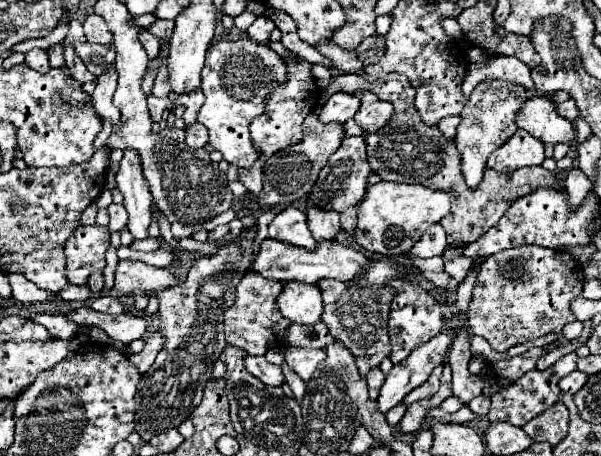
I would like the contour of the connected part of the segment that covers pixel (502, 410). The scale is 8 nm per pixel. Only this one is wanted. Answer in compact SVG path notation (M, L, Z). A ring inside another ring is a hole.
M576 352L566 354L564 358L560 358L556 364L552 364L546 370L532 370L530 374L524 374L522 378L518 378L514 384L510 384L508 388L502 388L500 392L496 392L490 400L490 412L488 412L488 420L490 422L508 422L514 426L524 426L526 422L530 422L532 418L536 418L538 414L542 414L544 410L548 410L552 404L556 404L560 400L560 388L558 388L558 380L564 378L566 374L570 374L572 370L576 370Z

